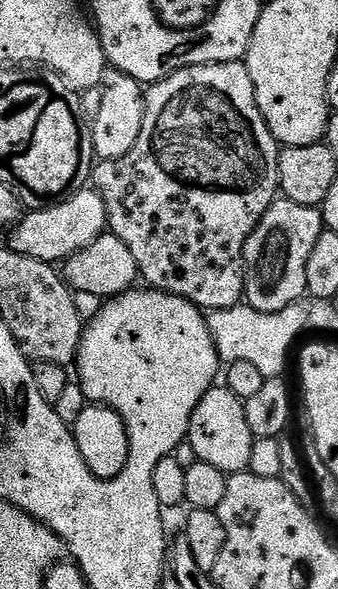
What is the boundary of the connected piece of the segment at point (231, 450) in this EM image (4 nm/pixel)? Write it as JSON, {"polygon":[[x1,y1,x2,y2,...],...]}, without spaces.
{"polygon":[[226,385,210,387,205,397,201,397,197,409,193,409,187,430,186,442,193,449,196,460,221,469,229,477,237,475,247,470,255,441,255,434,249,429,249,421,245,421,244,400,237,398]]}

